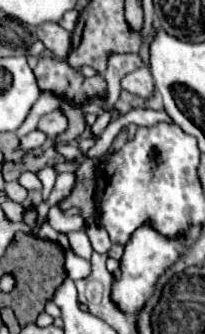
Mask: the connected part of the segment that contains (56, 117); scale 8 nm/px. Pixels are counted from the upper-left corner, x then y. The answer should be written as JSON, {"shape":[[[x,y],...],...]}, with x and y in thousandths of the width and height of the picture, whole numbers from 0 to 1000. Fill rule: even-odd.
{"shape":[[[298,329],[220,341],[190,359],[190,371],[180,371],[180,389],[200,389],[210,401],[229,401],[229,413],[288,407],[298,395],[317,395],[317,383],[327,383],[327,353],[317,353],[317,341]]]}

